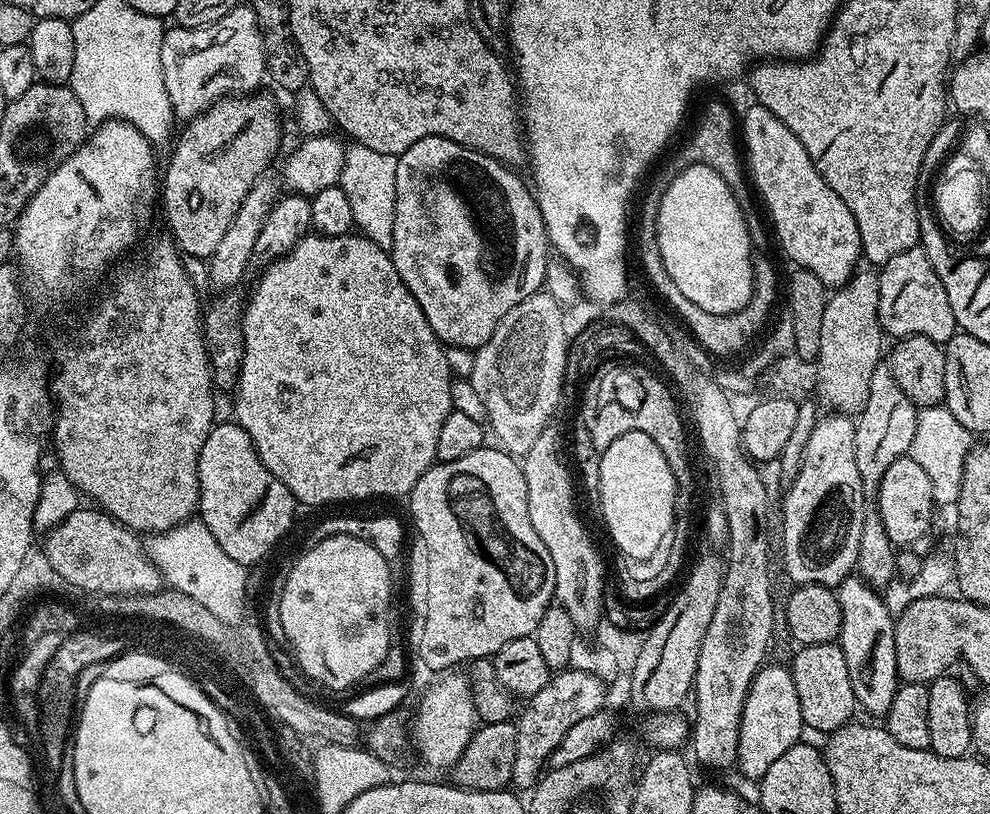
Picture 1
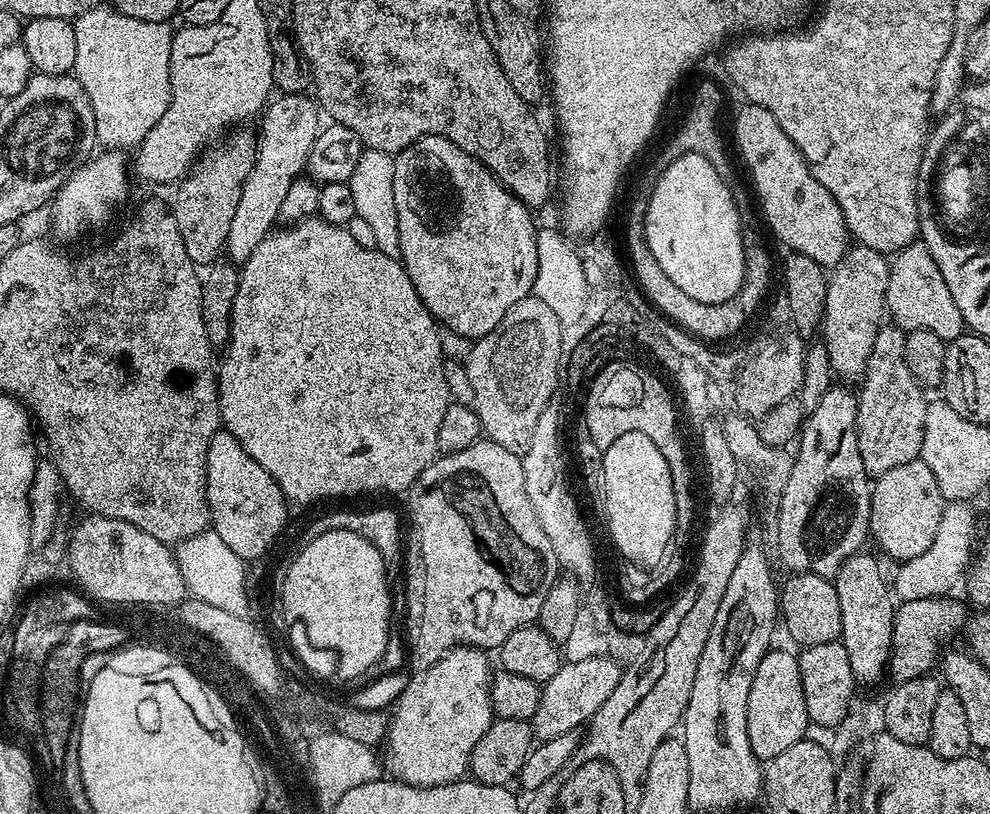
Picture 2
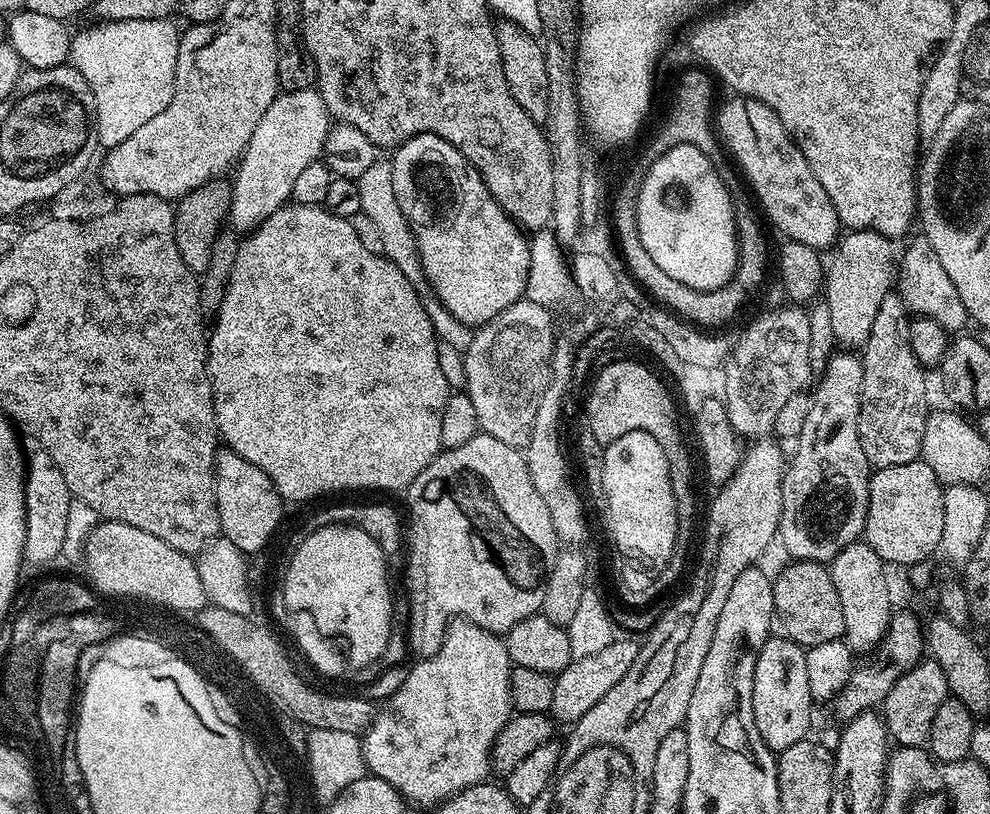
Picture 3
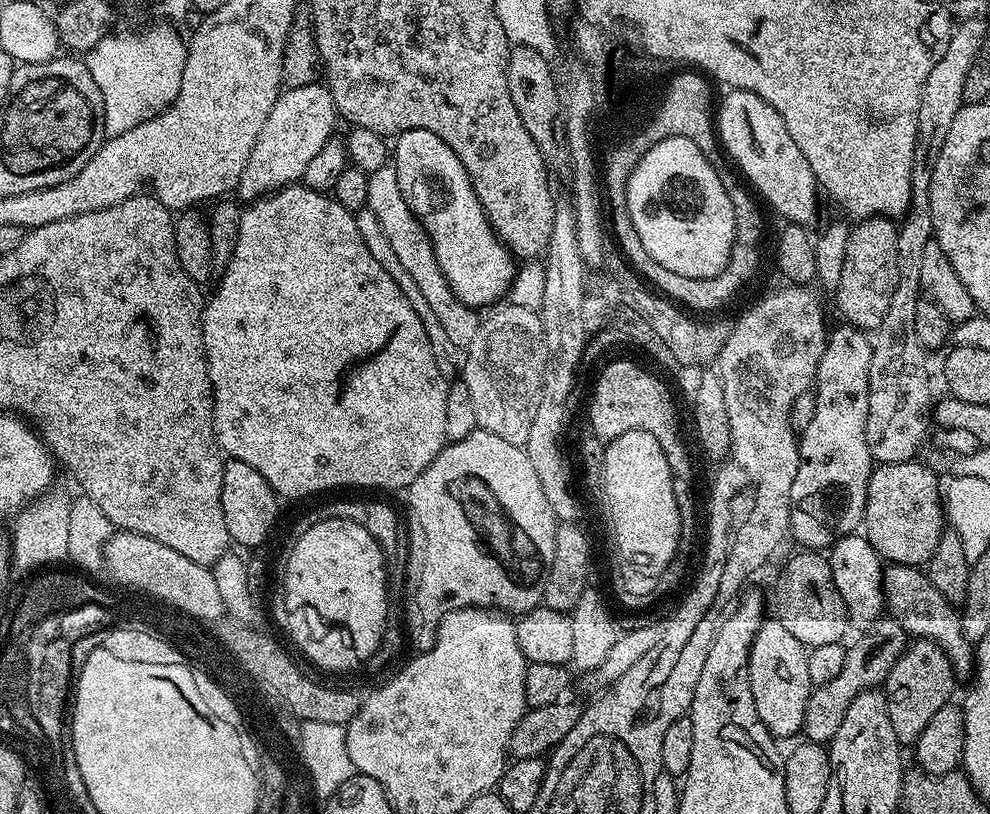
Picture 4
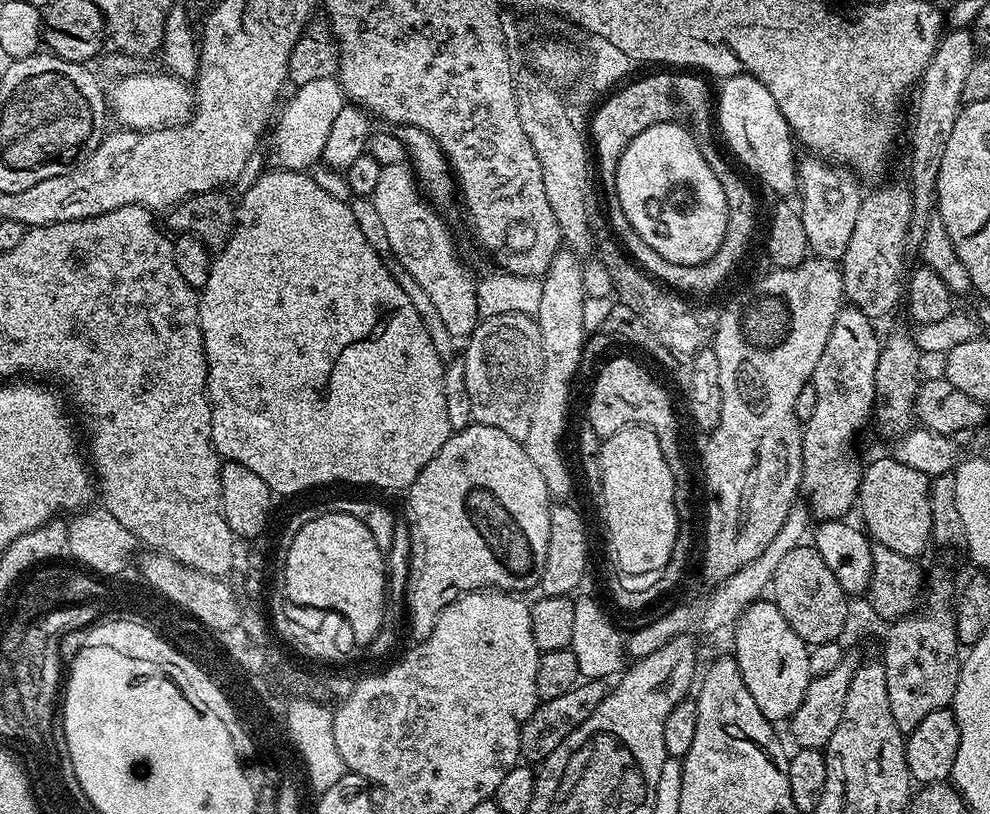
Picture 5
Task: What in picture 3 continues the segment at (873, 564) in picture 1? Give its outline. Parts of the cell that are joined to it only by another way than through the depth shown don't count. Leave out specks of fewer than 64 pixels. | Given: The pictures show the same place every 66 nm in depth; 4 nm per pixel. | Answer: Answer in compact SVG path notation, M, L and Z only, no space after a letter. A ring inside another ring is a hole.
M889 294L862 345L860 365L864 373L858 438L862 442L862 454L866 454L873 469L921 459L922 434L926 434L930 411L928 380L924 377L925 365L920 364L914 350L910 350L909 319L910 313L899 295Z

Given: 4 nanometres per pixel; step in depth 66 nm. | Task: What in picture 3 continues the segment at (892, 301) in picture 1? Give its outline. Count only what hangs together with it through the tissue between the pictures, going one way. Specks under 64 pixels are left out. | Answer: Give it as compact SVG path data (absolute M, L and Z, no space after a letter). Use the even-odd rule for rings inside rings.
M922 234L917 235L917 240L905 250L901 260L899 257L898 295L909 313L938 322L950 334L963 333L964 323L969 323L968 311L966 306L962 306L962 298L958 298L958 290L954 290L954 282L950 282L942 262L938 262L934 246L930 246L930 242Z

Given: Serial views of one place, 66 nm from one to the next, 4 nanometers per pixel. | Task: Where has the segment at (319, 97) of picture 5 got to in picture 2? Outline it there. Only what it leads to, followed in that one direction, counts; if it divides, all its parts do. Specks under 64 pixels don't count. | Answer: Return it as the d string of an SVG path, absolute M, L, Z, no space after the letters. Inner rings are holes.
M280 94L265 107L262 113L262 121L264 120L264 122L260 128L258 127L256 161L242 186L242 198L238 198L238 210L234 210L234 218L230 221L230 234L226 245L227 259L237 266L243 266L250 258L250 254L254 254L258 242L262 242L262 238L266 238L269 232L277 227L286 193L290 191L292 183L308 167L308 155L316 141L316 133L322 127L321 109L315 99L309 98L307 100L308 98L304 94Z

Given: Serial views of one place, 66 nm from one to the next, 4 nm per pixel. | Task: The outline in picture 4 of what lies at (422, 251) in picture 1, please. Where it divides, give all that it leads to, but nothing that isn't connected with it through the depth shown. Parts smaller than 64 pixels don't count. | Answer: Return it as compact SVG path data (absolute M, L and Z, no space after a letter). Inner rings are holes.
M406 130L399 133L394 140L394 167L398 174L398 190L402 190L406 206L410 206L410 210L419 218L421 226L432 240L438 266L453 294L466 307L477 310L487 309L503 301L509 295L518 264L512 253L492 231L492 224L488 220L488 215L482 210L482 202L478 202L478 194L474 194L474 186L458 154L454 154L454 150L450 150L450 146L446 146L446 142L438 138L438 134L430 134L430 130Z

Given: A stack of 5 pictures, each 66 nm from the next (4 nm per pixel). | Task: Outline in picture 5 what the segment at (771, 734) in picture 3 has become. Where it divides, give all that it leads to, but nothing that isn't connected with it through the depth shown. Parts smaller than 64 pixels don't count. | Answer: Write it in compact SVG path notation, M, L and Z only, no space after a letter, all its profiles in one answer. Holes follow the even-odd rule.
M768 598L756 600L741 614L734 625L735 632L734 658L742 670L746 690L750 690L758 710L762 710L767 720L791 721L794 710L802 706L806 686L813 678L808 661L809 645L794 634L790 622L782 618L782 610L778 610L778 606Z

